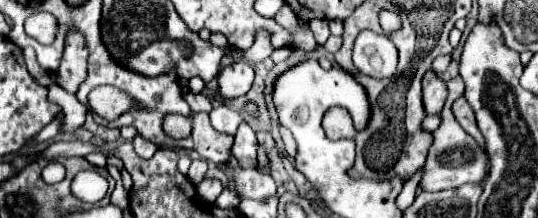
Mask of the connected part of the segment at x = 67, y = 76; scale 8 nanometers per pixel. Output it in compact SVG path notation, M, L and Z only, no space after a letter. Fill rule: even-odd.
M71 27L65 37L65 53L57 69L57 85L69 93L75 93L77 87L85 81L87 75L87 57L89 49L81 31Z

